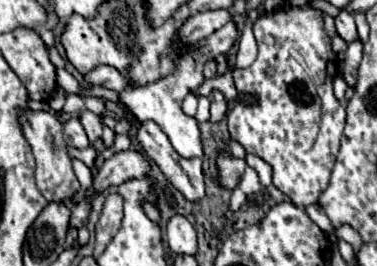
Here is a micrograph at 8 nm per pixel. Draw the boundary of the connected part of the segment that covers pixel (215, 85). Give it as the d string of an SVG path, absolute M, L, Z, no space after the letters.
M227 70L223 75L216 75L211 79L206 79L204 83L193 93L197 96L208 97L209 94L214 91L221 91L228 103L237 103L237 90L234 84L233 75L231 70Z

